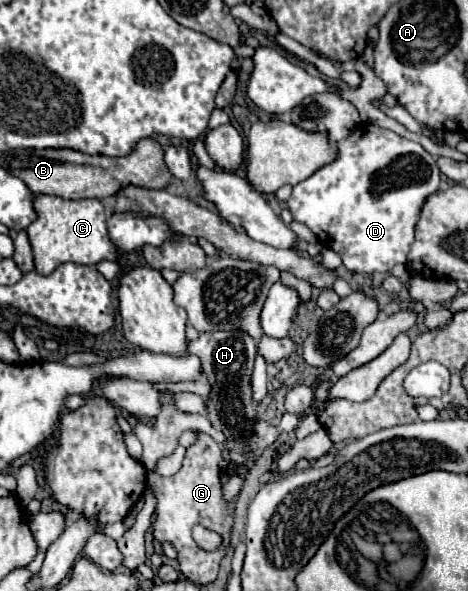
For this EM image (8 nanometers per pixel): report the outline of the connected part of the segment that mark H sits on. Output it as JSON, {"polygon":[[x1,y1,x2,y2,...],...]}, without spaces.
{"polygon":[[229,330,229,332,205,332,197,340,189,342,189,354,195,354,203,362,205,378,209,378,213,392,209,398,209,418,211,422,227,434,225,458,231,462,247,462,249,466,259,458,265,446,273,444,279,436,277,426,269,426,265,420,255,418,257,410,253,408,251,398,251,374,253,374,253,360,255,360,255,340,243,330]]}

